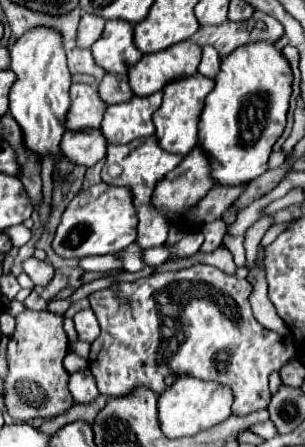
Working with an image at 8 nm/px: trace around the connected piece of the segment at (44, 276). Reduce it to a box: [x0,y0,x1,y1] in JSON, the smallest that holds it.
[22,257,54,285]

